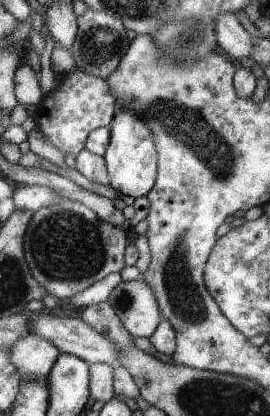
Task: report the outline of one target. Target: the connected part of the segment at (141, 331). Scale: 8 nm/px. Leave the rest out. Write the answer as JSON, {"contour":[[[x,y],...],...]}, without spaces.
{"contour":[[[144,279],[120,282],[107,300],[134,338],[149,338],[163,321],[159,298]]]}

